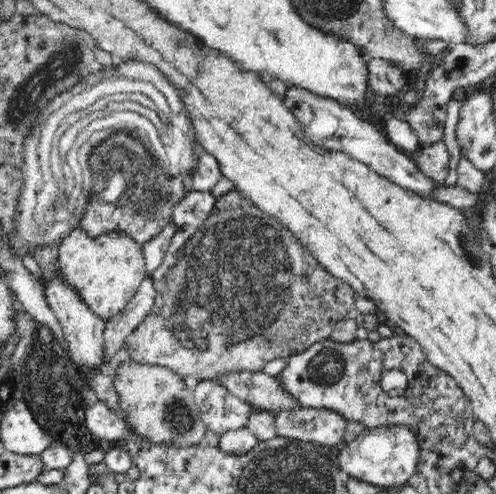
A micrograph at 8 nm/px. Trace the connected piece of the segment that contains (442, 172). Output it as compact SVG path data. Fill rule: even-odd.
M442 142L436 144L423 144L410 153L412 163L418 171L430 177L433 182L443 182L449 170L449 154L446 145Z

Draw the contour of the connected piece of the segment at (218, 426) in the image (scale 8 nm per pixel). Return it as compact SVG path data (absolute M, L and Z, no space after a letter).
M202 381L194 391L202 420L218 436L247 427L256 408L216 381Z

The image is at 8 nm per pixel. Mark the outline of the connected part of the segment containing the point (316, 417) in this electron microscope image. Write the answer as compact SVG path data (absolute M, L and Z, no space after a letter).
M304 407L275 415L277 437L330 447L344 440L344 418L334 411Z

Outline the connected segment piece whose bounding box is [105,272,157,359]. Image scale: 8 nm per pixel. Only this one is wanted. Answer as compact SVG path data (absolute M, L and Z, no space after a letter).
M149 272L126 306L116 316L105 321L105 354L108 359L121 349L124 336L130 334L153 310L157 295L155 284L153 273Z

